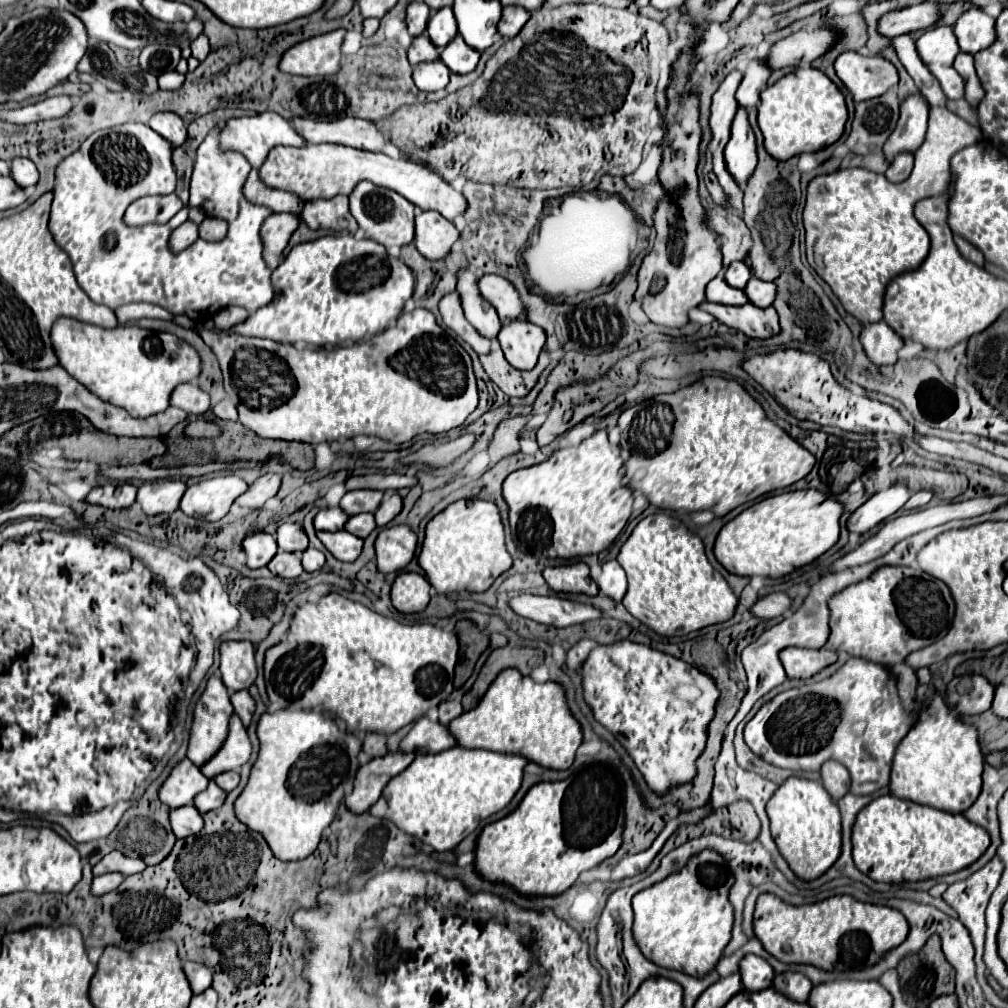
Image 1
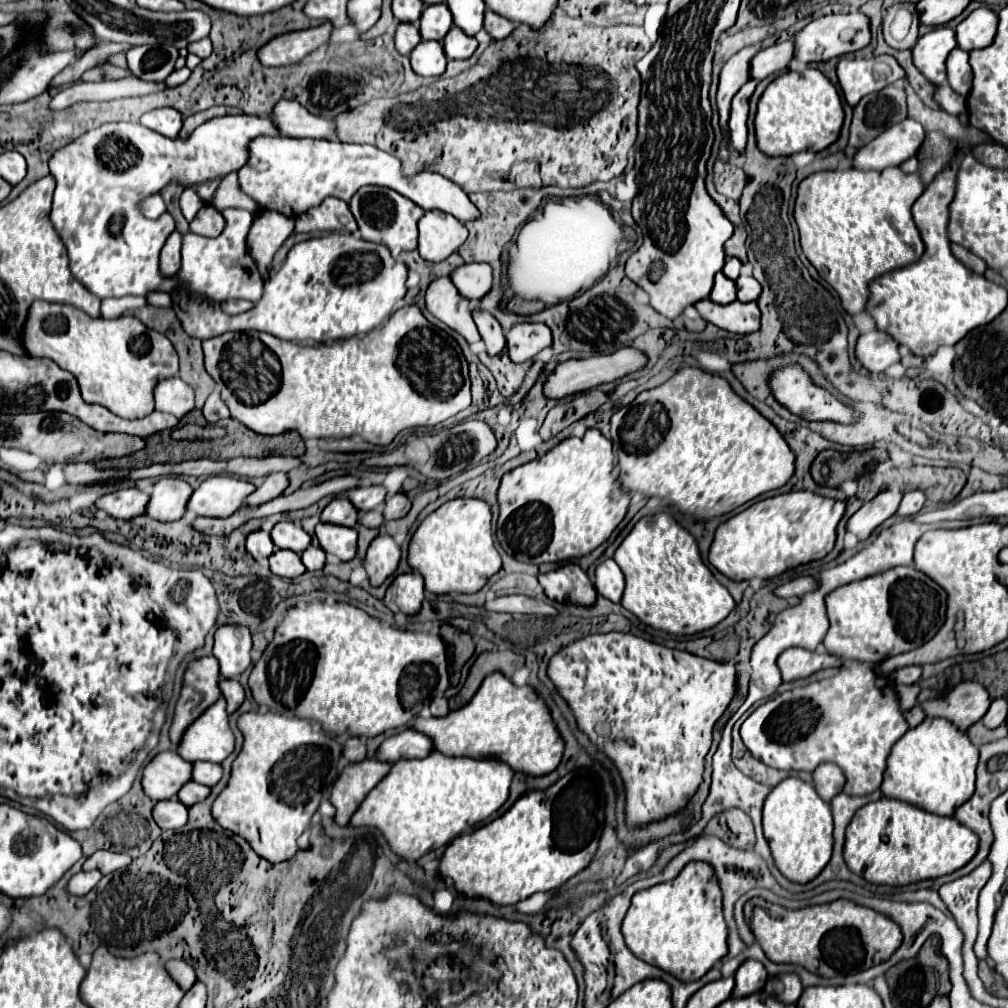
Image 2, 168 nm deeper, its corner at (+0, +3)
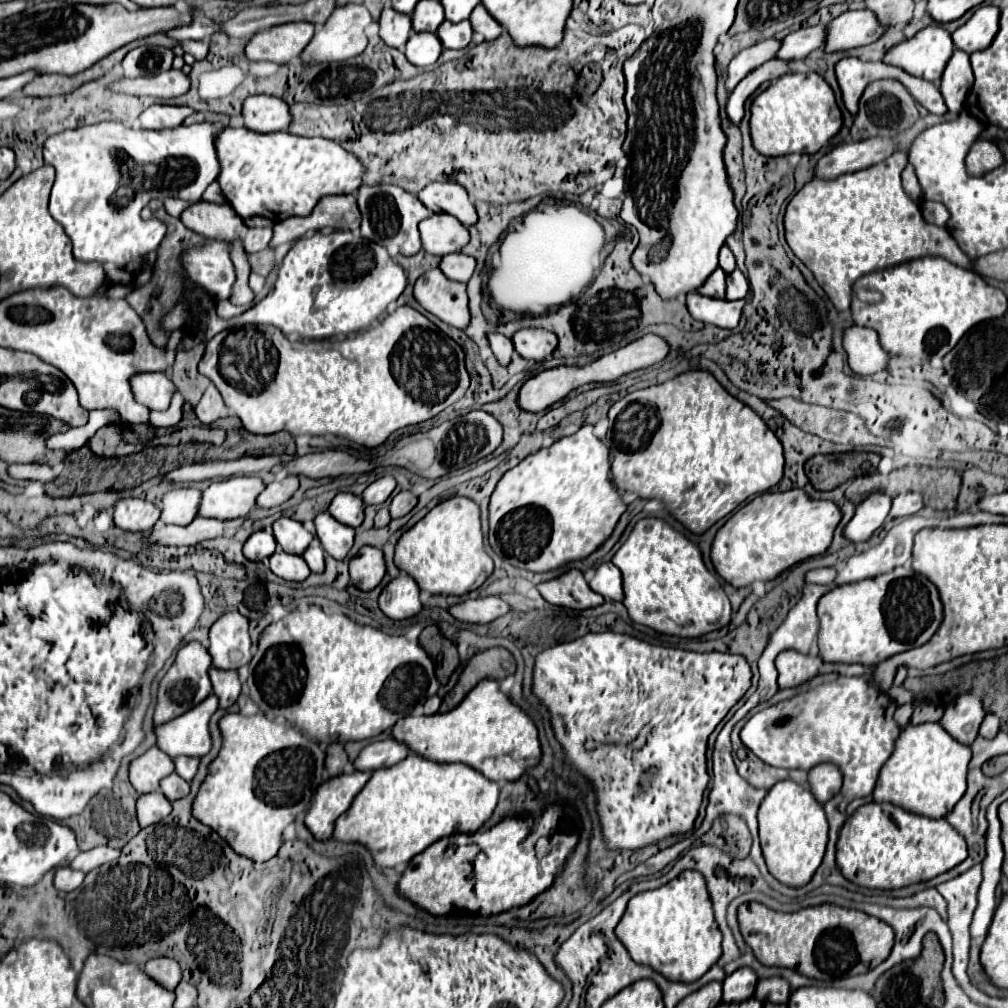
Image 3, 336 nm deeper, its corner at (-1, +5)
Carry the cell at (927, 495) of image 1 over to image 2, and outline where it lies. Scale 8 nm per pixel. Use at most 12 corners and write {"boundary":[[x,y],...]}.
{"boundary":[[922,491],[904,495],[898,515],[910,517],[924,507],[926,495]]}

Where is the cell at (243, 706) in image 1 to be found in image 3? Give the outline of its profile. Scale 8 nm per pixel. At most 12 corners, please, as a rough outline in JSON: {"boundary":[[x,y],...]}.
{"boundary":[[211,667],[209,677],[221,709],[241,691],[237,671]]}

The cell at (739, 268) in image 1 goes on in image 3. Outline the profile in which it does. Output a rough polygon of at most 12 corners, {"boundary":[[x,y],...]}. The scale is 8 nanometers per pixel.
{"boundary":[[727,245],[721,247],[719,267],[727,275],[737,267]]}

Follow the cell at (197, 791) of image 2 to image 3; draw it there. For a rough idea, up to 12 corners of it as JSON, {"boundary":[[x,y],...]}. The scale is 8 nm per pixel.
{"boundary":[[171,773],[161,781],[161,793],[181,799],[189,793],[189,783]]}

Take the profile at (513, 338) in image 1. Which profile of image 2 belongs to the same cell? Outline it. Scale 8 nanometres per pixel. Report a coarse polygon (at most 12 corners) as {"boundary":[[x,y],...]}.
{"boundary":[[516,323],[506,335],[514,363],[552,343],[542,323]]}

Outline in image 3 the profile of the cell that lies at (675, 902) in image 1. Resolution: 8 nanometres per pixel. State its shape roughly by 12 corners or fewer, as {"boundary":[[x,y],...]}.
{"boundary":[[705,879],[635,895],[615,933],[635,963],[693,983],[721,957]]}

